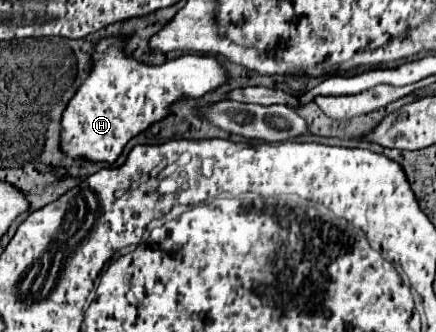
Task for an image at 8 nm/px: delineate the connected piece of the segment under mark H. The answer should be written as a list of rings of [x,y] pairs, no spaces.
[[[106,37],[94,47],[90,73],[62,113],[60,149],[72,159],[116,163],[132,137],[170,115],[174,101],[200,99],[228,79],[214,57],[182,55],[162,65],[146,65],[124,55],[124,41],[124,37]]]

